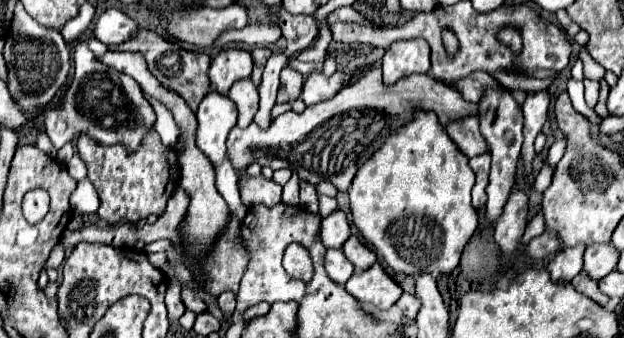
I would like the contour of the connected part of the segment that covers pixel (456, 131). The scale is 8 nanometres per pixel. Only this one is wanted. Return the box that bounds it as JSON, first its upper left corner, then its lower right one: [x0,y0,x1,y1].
[446,116,486,156]

